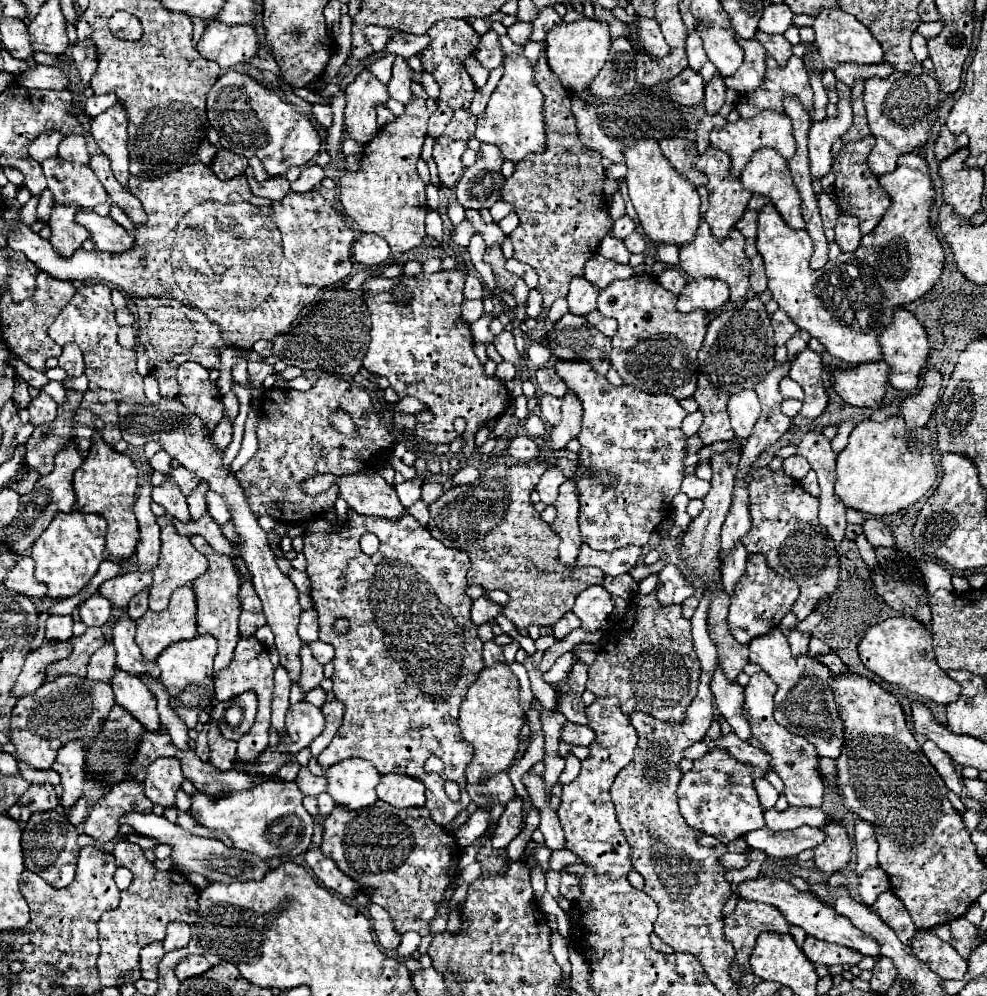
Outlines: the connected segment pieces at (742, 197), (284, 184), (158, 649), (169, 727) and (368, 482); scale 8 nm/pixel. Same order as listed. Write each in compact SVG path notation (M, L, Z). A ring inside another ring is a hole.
M709 146L707 152L699 154L693 164L701 172L705 172L707 178L709 178L709 184L707 184L707 190L709 190L709 210L705 212L705 220L711 226L713 236L717 240L723 240L729 234L729 230L735 228L733 224L743 216L743 212L747 208L747 202L751 198L751 192L743 188L739 178L731 176L731 156L727 152L721 152L721 150Z
M247 168L245 172L247 180L249 180L249 186L251 186L251 192L255 196L261 196L261 198L269 198L269 200L281 200L283 196L287 196L289 192L289 180L285 176L275 176L275 178L269 178L265 182L257 182L255 176L253 176L253 170Z
M191 584L177 588L169 600L167 610L163 612L151 612L147 610L139 620L137 620L137 634L135 634L135 642L143 652L145 660L155 662L157 656L173 642L179 642L183 638L195 638L197 636L197 604L195 604L195 592L191 588Z
M141 676L141 680L143 680L143 682L149 686L149 690L155 694L155 698L157 698L157 710L159 710L159 714L161 714L161 724L163 724L163 728L167 730L167 734L173 738L173 744L179 746L179 750L187 748L187 740L189 740L189 736L187 736L187 726L183 724L183 720L181 720L175 712L171 712L167 690L159 684L159 680L151 680L149 676Z
M367 470L359 476L339 480L341 498L357 512L387 520L401 520L405 514L393 486L389 486L377 470Z

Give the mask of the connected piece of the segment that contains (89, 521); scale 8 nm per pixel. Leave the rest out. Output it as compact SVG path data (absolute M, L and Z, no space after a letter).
M59 514L31 546L35 560L35 578L47 586L49 598L69 598L77 594L97 572L105 550L105 520L95 514Z

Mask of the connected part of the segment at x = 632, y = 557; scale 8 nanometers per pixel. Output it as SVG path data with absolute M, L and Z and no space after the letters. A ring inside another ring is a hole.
M583 544L581 552L579 552L579 568L595 566L595 568L601 568L603 574L619 576L619 574L629 572L641 560L641 554L643 554L643 550L639 546L619 548L615 552L599 552L599 550L591 550L591 548L587 548L587 544Z

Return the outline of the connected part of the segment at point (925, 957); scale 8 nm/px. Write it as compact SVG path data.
M917 930L911 950L941 978L957 980L967 972L967 962L955 952L955 948L935 936L931 930Z

